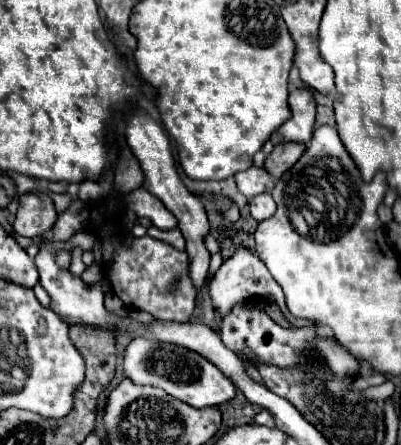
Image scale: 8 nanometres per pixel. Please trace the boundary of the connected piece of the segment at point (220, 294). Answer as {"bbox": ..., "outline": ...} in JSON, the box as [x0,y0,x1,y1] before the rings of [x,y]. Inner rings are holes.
{"bbox":[209,248,313,326],"outline":[[[239,248],[231,258],[227,258],[221,268],[215,272],[213,280],[211,280],[211,288],[209,288],[209,294],[211,294],[211,300],[213,300],[213,306],[223,314],[227,314],[227,310],[231,310],[231,306],[235,302],[239,302],[239,298],[251,298],[251,296],[271,296],[273,302],[281,308],[283,316],[293,324],[293,326],[303,326],[303,324],[313,324],[309,320],[299,320],[295,318],[287,306],[285,306],[285,298],[283,298],[283,290],[279,290],[279,284],[271,278],[267,266],[257,258],[255,252],[251,252],[249,248]]]}

